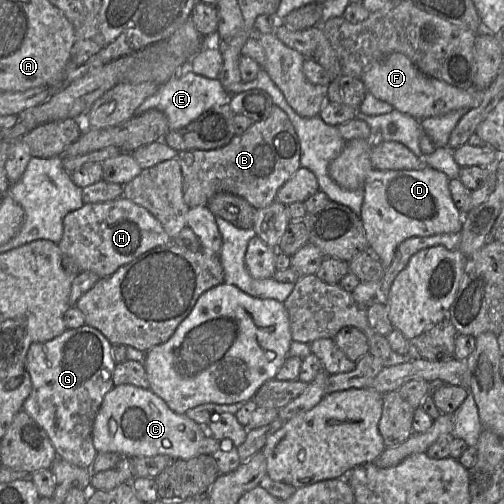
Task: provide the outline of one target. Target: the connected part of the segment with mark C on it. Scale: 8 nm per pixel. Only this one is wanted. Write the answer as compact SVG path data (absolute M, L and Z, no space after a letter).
M133 385L114 386L105 395L94 421L92 436L98 453L114 452L128 458L167 455L174 460L187 460L200 455L200 445L206 437L198 423L185 414L173 412L165 401L150 389Z

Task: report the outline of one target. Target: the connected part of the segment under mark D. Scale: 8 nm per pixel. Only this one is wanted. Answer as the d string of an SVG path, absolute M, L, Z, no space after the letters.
M425 165L419 170L373 170L364 184L361 219L370 247L387 269L398 246L408 238L460 233L464 214L455 205L449 189L450 178Z

